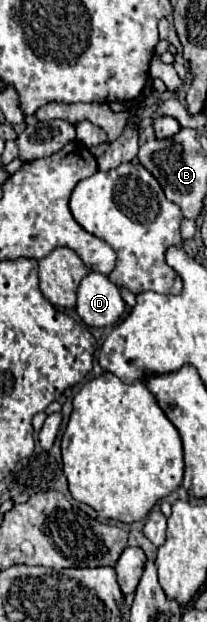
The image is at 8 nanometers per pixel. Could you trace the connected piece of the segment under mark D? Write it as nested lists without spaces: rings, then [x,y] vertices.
[[[90,272],[78,288],[76,312],[84,324],[104,328],[118,322],[126,304],[120,296],[118,286],[114,286],[104,274]]]

